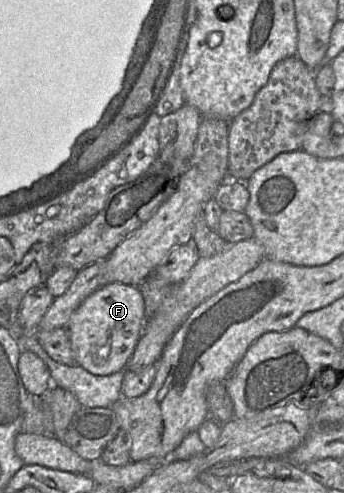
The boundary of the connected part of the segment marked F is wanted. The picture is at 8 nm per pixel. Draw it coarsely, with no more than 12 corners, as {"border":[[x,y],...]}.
{"border":[[138,286],[90,294],[65,326],[75,363],[127,368],[146,325]]}

